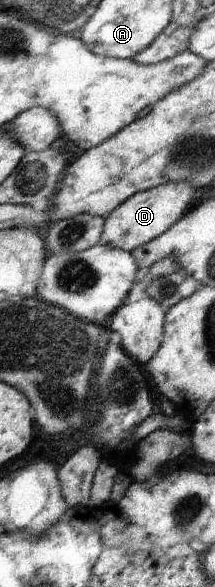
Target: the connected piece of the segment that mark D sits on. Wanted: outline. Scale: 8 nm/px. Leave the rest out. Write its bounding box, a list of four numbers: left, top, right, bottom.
[100,181,196,253]

